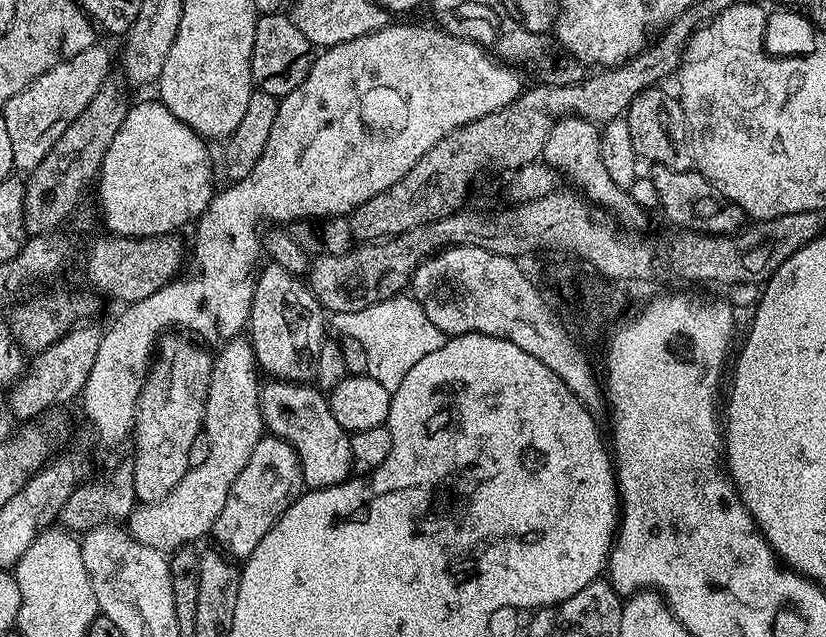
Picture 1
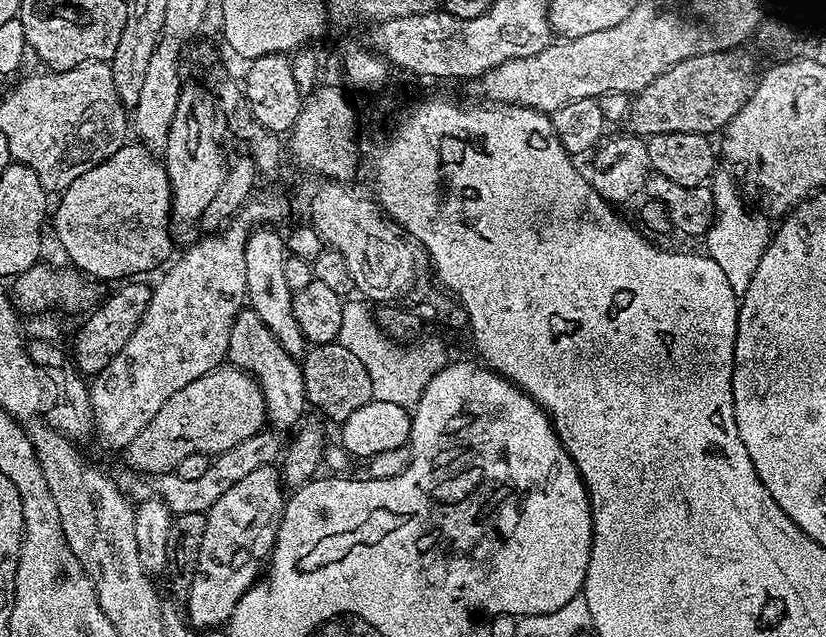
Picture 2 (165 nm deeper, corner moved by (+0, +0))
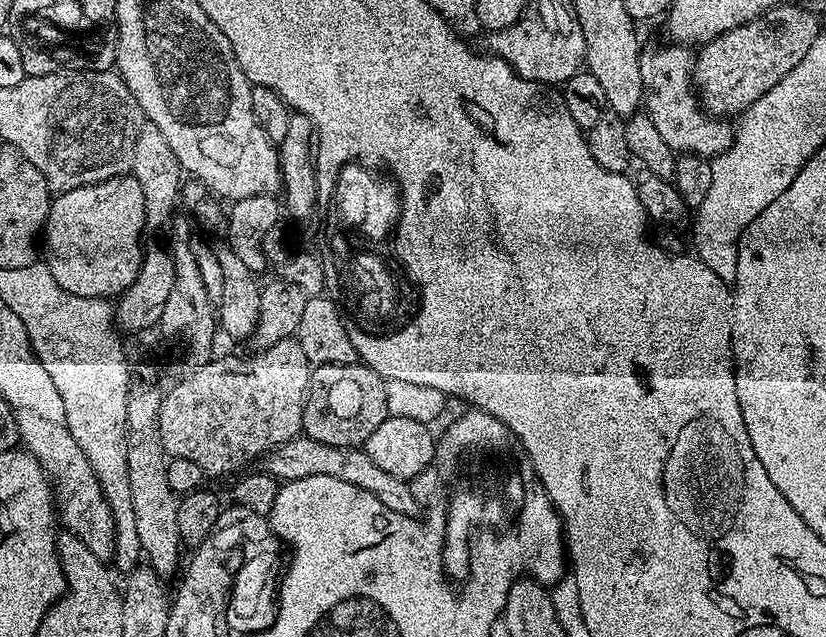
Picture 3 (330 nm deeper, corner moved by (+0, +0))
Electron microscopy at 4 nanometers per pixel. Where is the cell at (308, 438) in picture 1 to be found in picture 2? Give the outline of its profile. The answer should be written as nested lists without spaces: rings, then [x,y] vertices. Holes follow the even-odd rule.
[[[245,306],[234,320],[226,360],[256,377],[266,398],[269,425],[284,430],[291,420],[299,421],[305,415],[304,370],[301,361],[285,350],[282,342],[270,334],[270,326],[266,326],[266,322],[262,322],[262,318],[258,318],[258,314],[250,307]]]

